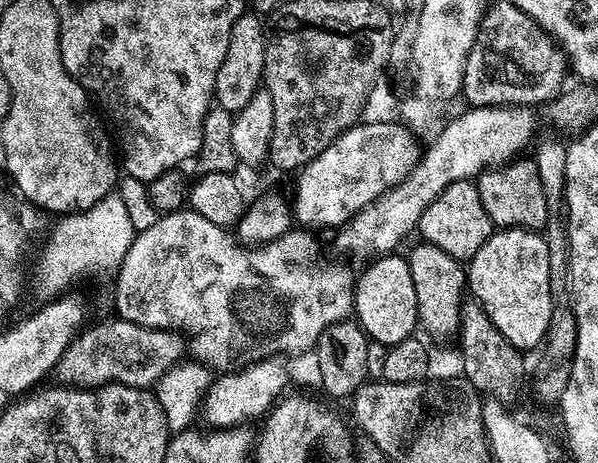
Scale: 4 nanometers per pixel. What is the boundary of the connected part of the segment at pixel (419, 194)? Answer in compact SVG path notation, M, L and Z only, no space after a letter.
M473 106L467 107L465 109L467 112L462 112L459 114L455 120L450 120L442 128L442 133L431 142L430 146L425 147L424 153L419 157L419 164L409 172L408 175L402 181L400 181L396 186L392 186L384 194L380 194L380 198L376 198L368 206L364 206L359 212L354 213L354 217L351 218L350 223L345 225L344 232L350 235L350 240L358 248L367 248L368 251L374 252L370 254L390 254L395 251L394 248L406 235L411 231L412 233L417 229L420 218L422 217L422 211L431 204L432 201L439 196L440 193L444 191L448 186L452 186L452 182L460 182L461 180L473 181L479 176L481 172L485 172L487 168L496 168L503 164L509 164L511 160L515 159L530 144L530 139L534 136L534 112L535 109L530 106L487 106L485 108L475 108Z

